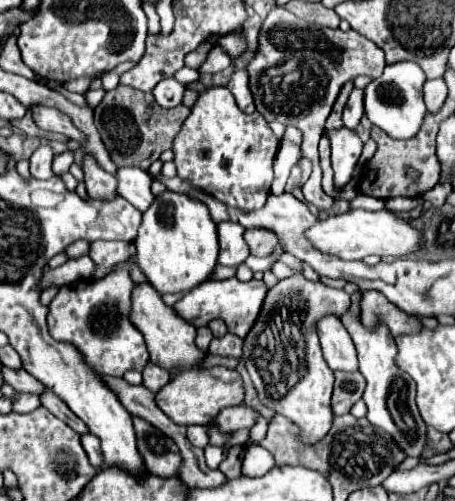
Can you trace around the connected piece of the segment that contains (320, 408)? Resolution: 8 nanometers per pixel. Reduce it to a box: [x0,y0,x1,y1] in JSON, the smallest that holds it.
[241,274,351,442]

